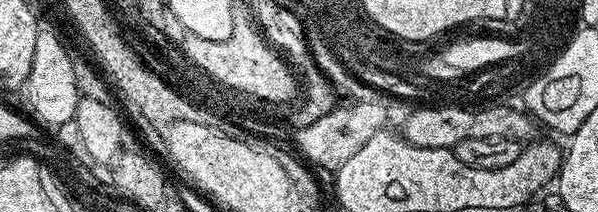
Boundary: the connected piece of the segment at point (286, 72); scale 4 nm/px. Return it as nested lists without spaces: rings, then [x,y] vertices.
[[[239,23],[234,26],[232,37],[225,42],[207,41],[197,34],[188,34],[187,41],[181,41],[179,46],[190,62],[219,81],[223,87],[230,90],[233,88],[269,103],[283,103],[294,93],[296,96],[296,76],[294,79],[288,64],[270,46],[264,44],[258,34],[255,35],[247,26]]]

